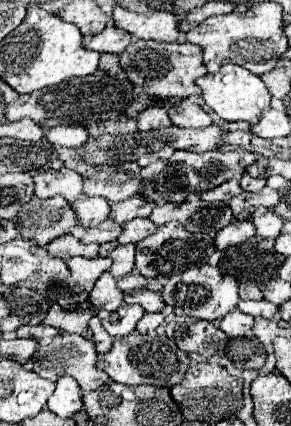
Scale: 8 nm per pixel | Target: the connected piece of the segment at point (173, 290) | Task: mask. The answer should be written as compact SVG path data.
M203 264L199 268L189 268L189 270L181 272L181 274L169 276L161 296L163 296L165 304L171 306L177 316L189 316L189 318L197 318L197 320L217 322L227 312L237 308L239 284L237 284L235 278L221 274L221 270L217 266Z

